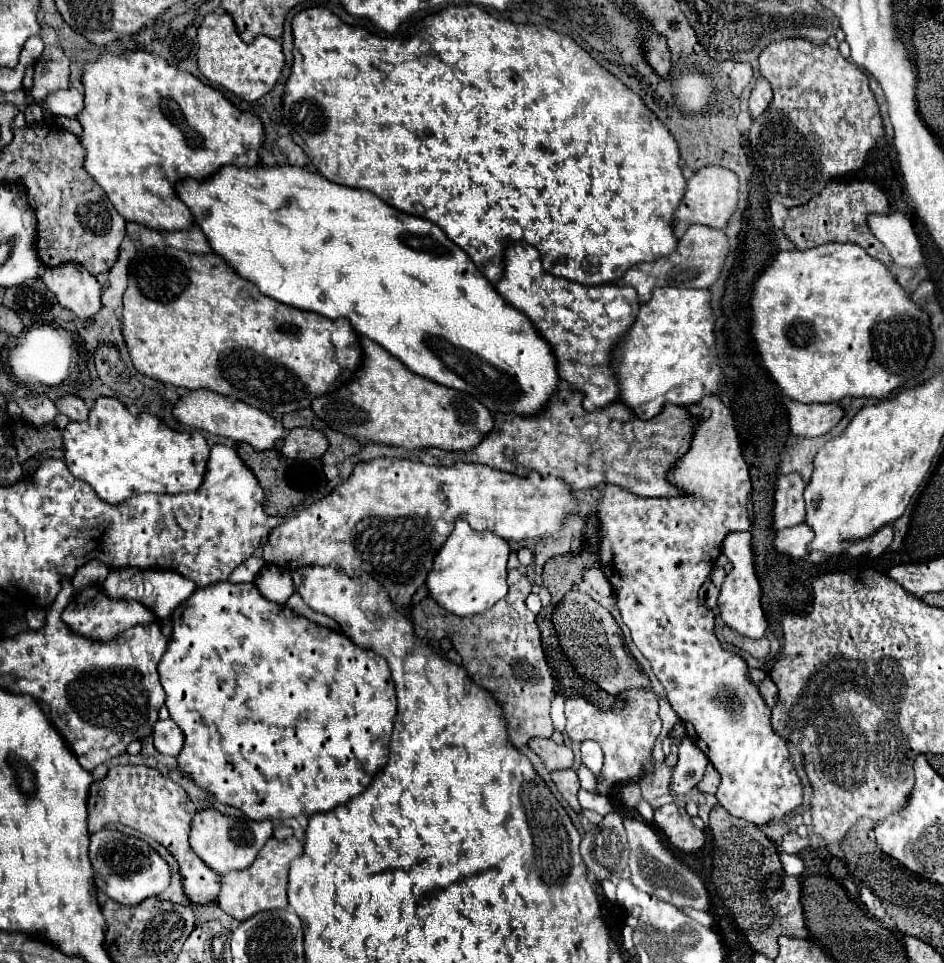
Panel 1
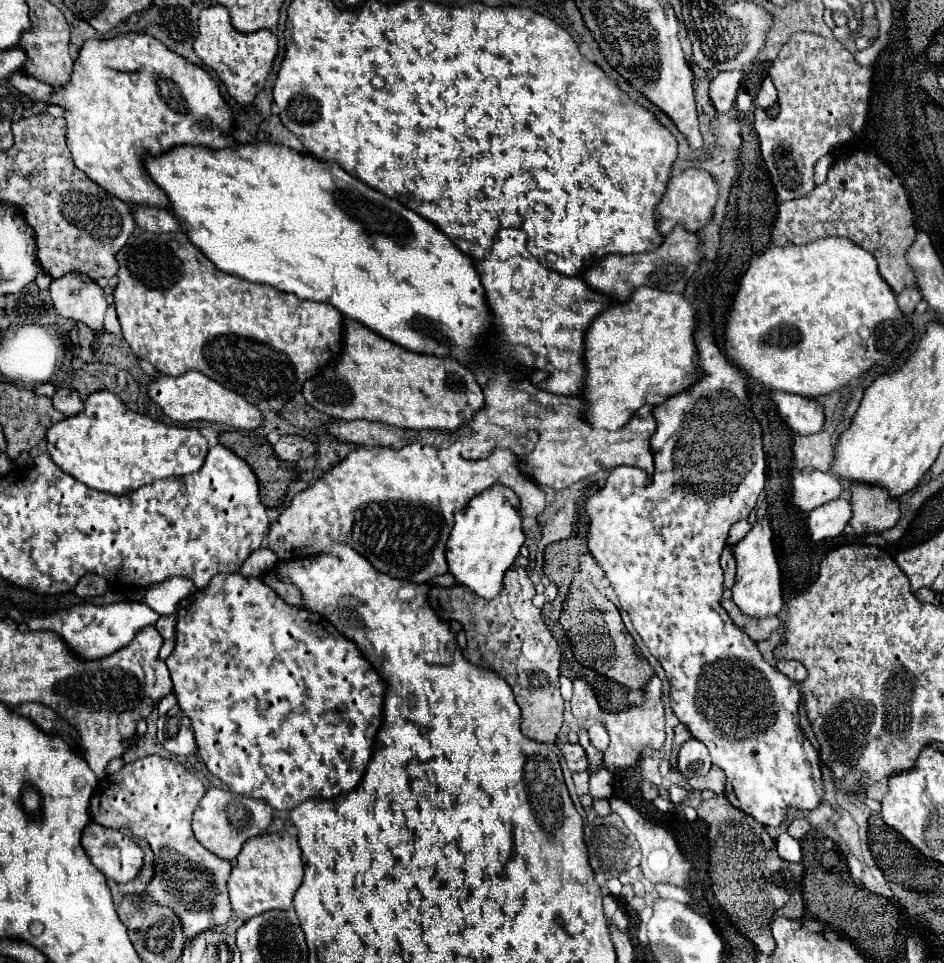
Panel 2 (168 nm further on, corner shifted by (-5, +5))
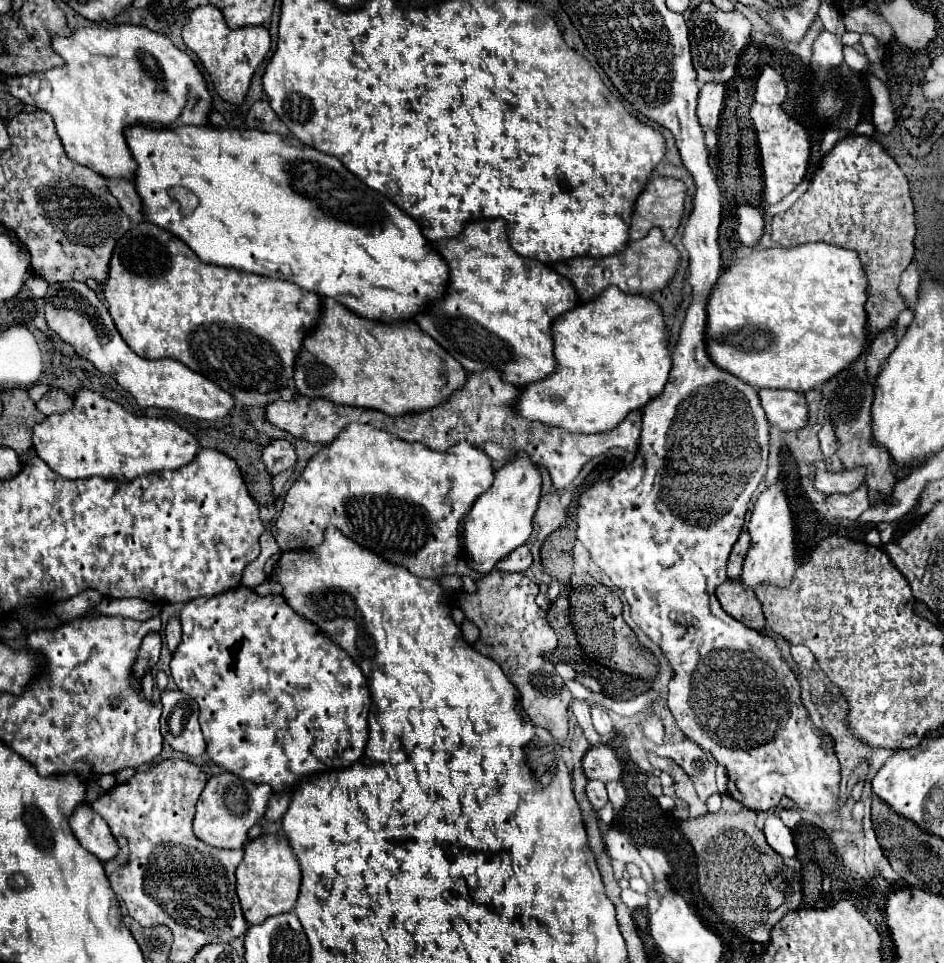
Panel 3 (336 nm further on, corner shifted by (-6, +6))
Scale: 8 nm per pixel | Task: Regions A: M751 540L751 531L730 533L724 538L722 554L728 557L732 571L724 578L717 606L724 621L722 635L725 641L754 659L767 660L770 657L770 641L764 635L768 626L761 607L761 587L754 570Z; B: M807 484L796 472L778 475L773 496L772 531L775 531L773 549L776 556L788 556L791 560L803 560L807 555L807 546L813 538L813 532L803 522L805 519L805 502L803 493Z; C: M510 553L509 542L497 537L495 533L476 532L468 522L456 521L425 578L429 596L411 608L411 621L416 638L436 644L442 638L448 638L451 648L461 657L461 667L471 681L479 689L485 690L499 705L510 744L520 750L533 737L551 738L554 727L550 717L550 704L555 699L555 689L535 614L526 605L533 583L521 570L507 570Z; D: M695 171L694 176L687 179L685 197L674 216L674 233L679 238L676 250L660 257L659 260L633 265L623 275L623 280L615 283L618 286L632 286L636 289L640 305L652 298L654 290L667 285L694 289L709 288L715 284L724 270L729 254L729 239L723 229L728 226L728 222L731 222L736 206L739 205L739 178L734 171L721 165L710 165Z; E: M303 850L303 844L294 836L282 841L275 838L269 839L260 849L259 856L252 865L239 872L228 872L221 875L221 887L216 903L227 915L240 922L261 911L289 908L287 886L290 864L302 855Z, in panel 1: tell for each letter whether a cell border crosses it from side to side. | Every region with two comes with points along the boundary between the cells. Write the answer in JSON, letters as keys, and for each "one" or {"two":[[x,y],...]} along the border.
{"A":{"two":[[725,626],[753,639],[764,636]]},"B":{"two":[[802,522],[786,528],[780,528],[775,532]]},"C":{"two":[[507,570],[507,593],[478,614],[454,615],[428,596]]},"D":{"two":[[722,230],[695,223],[679,238]]},"E":"one"}

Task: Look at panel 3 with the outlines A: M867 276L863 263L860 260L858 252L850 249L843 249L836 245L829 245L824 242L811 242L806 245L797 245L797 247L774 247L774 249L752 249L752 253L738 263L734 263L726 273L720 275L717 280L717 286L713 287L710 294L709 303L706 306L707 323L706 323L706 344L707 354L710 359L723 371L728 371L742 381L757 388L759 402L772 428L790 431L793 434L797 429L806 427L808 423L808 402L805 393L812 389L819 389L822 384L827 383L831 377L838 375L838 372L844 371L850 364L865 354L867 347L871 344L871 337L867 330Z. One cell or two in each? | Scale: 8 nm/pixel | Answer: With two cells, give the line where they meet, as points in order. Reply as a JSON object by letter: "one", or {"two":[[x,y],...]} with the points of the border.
{"A":{"two":[[757,389],[764,387],[786,388],[803,394]]}}

